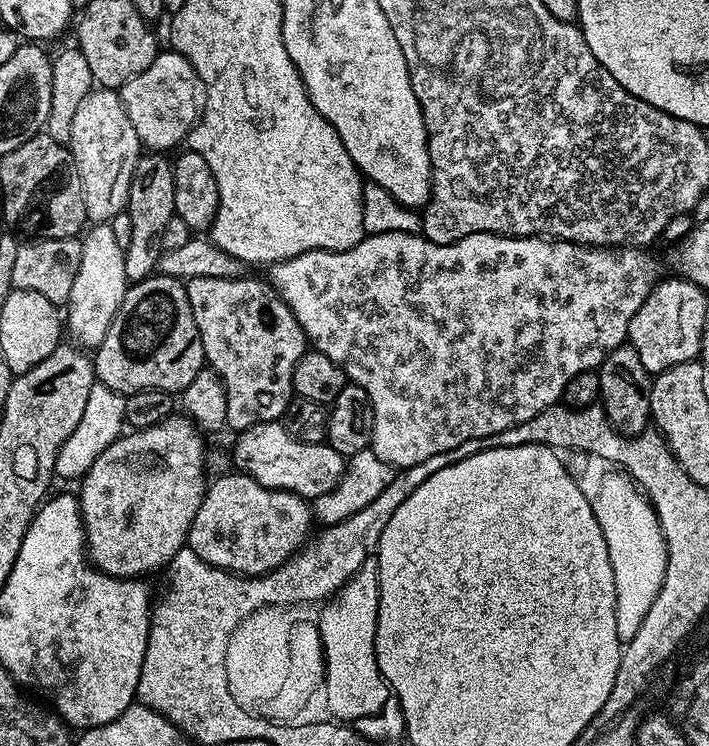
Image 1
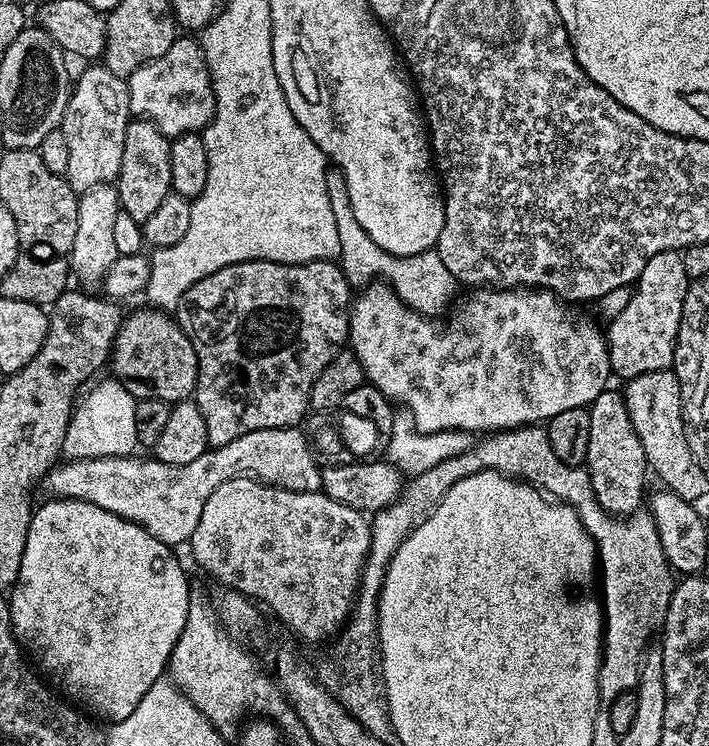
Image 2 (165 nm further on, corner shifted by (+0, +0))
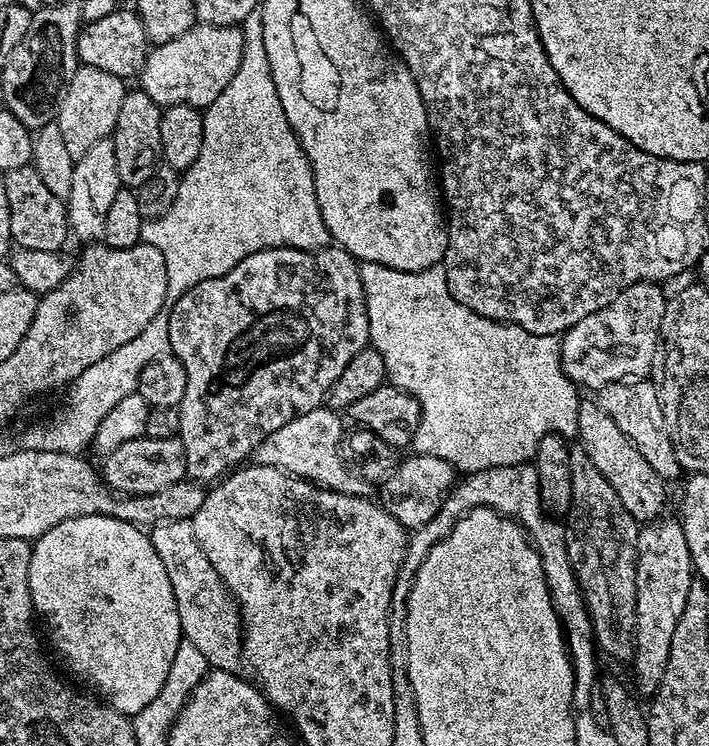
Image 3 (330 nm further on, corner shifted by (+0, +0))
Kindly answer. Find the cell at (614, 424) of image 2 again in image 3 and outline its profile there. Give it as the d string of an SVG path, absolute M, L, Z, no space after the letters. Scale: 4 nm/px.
M573 447L569 456L573 500L564 533L570 566L588 607L599 647L614 659L628 662L632 659L632 635L636 633L636 543L641 525L618 502L614 486L602 478L583 448Z

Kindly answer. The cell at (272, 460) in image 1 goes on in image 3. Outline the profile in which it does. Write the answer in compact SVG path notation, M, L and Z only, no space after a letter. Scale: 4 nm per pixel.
M412 454L409 460L401 459L396 468L383 479L378 488L378 503L405 530L415 530L426 526L426 522L430 522L430 518L438 514L442 502L452 491L457 479L458 473L450 466L450 462L442 462L442 458L433 456Z

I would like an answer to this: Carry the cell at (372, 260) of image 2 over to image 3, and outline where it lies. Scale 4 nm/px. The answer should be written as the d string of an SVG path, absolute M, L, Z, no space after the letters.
M363 262L360 264L360 277L362 278L362 290L366 294L368 343L374 350L378 350L378 354L382 354L382 362L386 364L387 383L410 393L420 407L420 421L411 442L411 447L419 455L442 458L442 462L450 462L450 466L455 468L457 473L471 474L485 472L498 466L529 463L533 459L535 451L538 450L538 442L542 441L546 435L560 433L565 438L577 435L576 423L582 396L577 385L573 384L572 379L560 367L560 336L530 334L517 324L504 324L501 320L491 320L485 316L474 314L466 306L462 306L462 302L458 302L452 297L443 263L430 266L421 272L403 272L401 268L382 266L378 262Z

